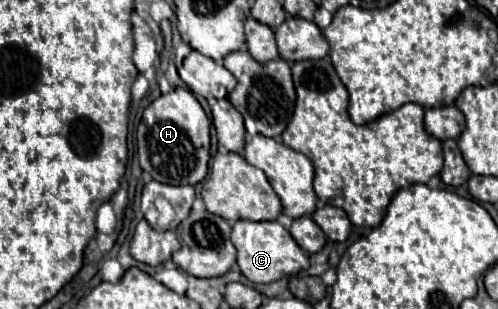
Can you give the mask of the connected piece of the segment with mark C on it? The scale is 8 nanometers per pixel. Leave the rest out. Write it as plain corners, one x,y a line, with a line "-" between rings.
237,220
233,224
231,242
237,248
237,264
243,276
251,282
275,282
285,276
295,276
309,268
309,254
297,246
293,236
275,220
271,222
251,222

